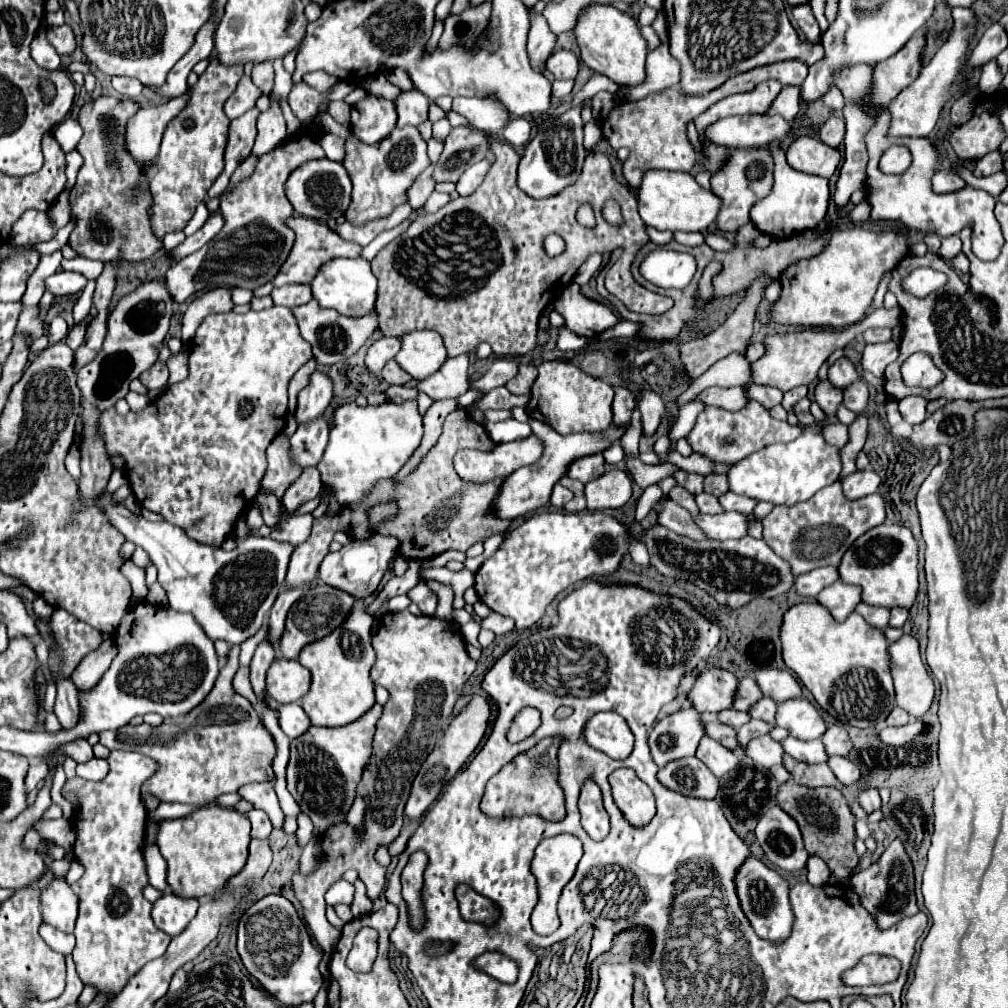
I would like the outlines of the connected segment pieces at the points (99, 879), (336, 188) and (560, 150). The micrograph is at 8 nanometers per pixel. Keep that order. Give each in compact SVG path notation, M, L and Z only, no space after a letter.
M111 751L107 761L109 775L103 781L95 783L75 777L63 787L63 795L79 805L73 853L85 865L85 875L71 885L79 895L73 961L83 985L93 985L99 993L109 995L105 1007L145 963L161 957L171 941L153 925L153 905L143 897L143 889L149 883L143 859L147 809L139 791L159 765L155 759L133 751Z
M315 159L315 161L307 161L301 167L297 167L289 175L285 189L287 189L287 197L293 205L293 209L299 215L327 221L327 219L343 217L345 209L349 207L351 179L349 179L345 167L341 163L331 161L331 159Z
M581 107L567 111L557 119L547 119L537 135L527 143L525 153L519 161L519 187L533 199L545 199L557 195L565 185L571 185L575 177L581 173L585 161L583 147L583 123L581 123Z

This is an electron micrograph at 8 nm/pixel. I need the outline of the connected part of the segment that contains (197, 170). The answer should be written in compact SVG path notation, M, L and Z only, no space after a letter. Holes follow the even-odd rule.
M211 55L211 65L199 77L197 85L189 91L193 93L189 105L169 123L169 129L163 135L161 151L155 163L155 175L151 177L153 193L153 231L163 237L171 231L183 231L187 221L193 217L195 207L207 197L209 187L223 171L223 151L229 131L229 117L223 111L225 101L237 89L239 79L243 77L243 65L217 65L217 55ZM191 119L193 127L185 127L185 121Z

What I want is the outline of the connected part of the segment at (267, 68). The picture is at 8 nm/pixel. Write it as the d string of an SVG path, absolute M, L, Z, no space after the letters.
M255 65L255 67L253 67L253 73L251 73L251 79L253 79L253 83L255 83L265 95L269 95L271 89L273 89L273 79L275 79L273 65Z

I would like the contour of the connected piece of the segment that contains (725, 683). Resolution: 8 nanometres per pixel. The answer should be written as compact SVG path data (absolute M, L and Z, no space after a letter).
M713 667L713 669L703 671L697 677L697 681L687 697L699 713L705 713L705 711L719 713L721 709L733 707L737 683L739 683L739 679L733 673Z

